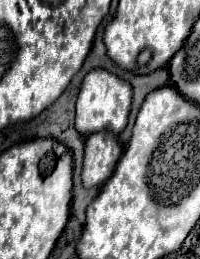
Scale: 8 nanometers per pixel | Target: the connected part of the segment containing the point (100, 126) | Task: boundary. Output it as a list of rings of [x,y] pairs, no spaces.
[[[104,68],[90,70],[82,82],[78,102],[76,102],[76,130],[84,136],[100,130],[120,134],[128,124],[130,104],[132,104],[132,86],[128,82],[124,82],[122,78],[118,78],[116,74]]]

